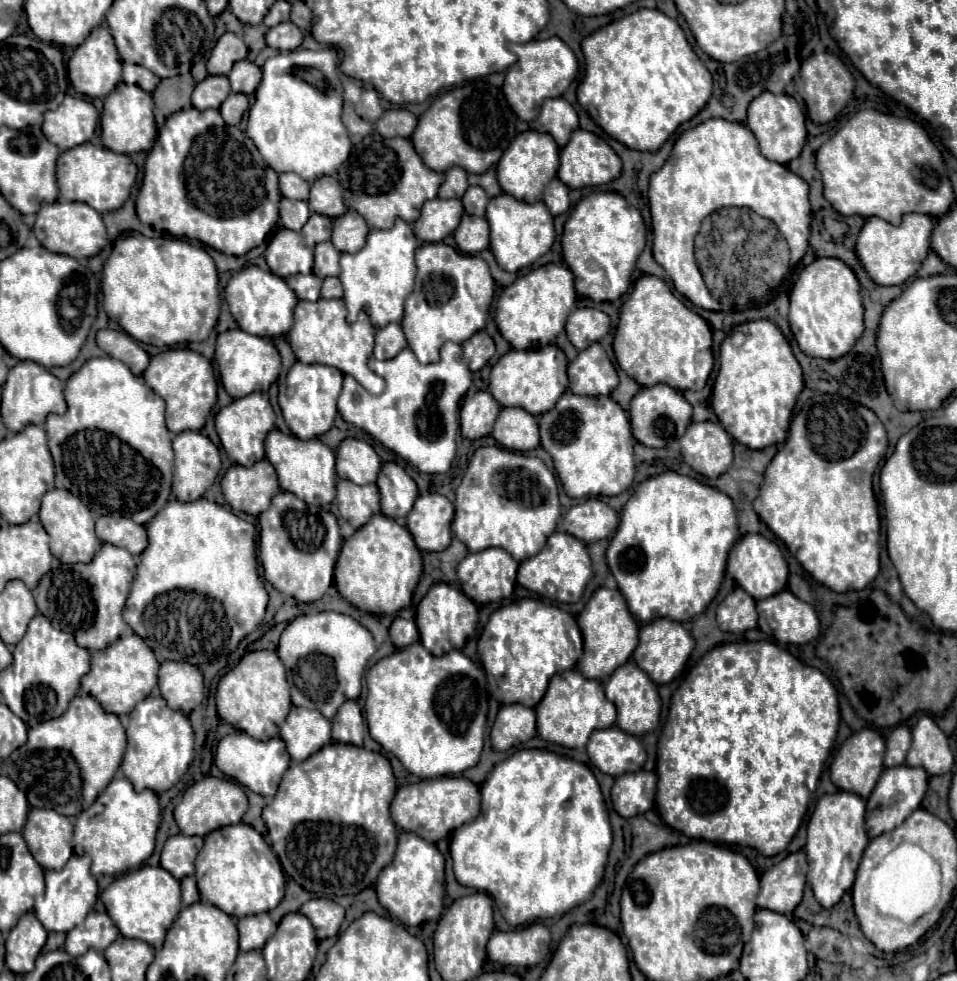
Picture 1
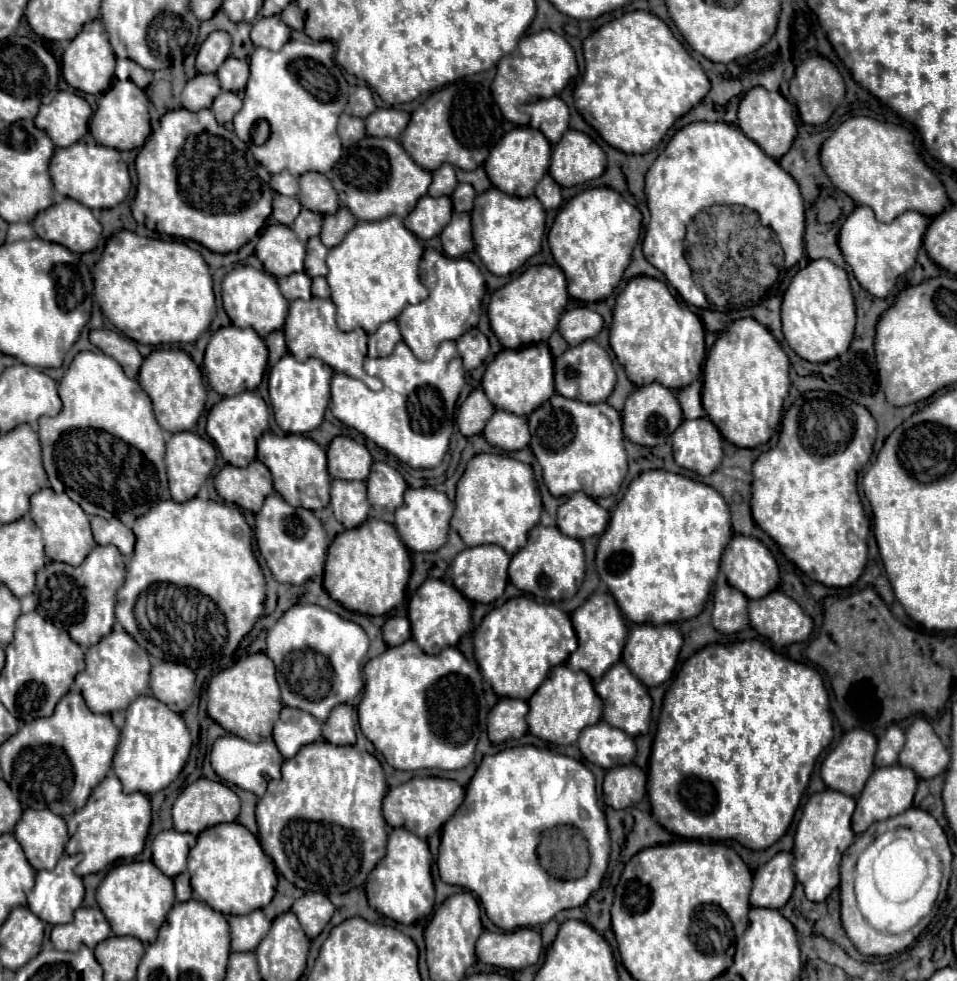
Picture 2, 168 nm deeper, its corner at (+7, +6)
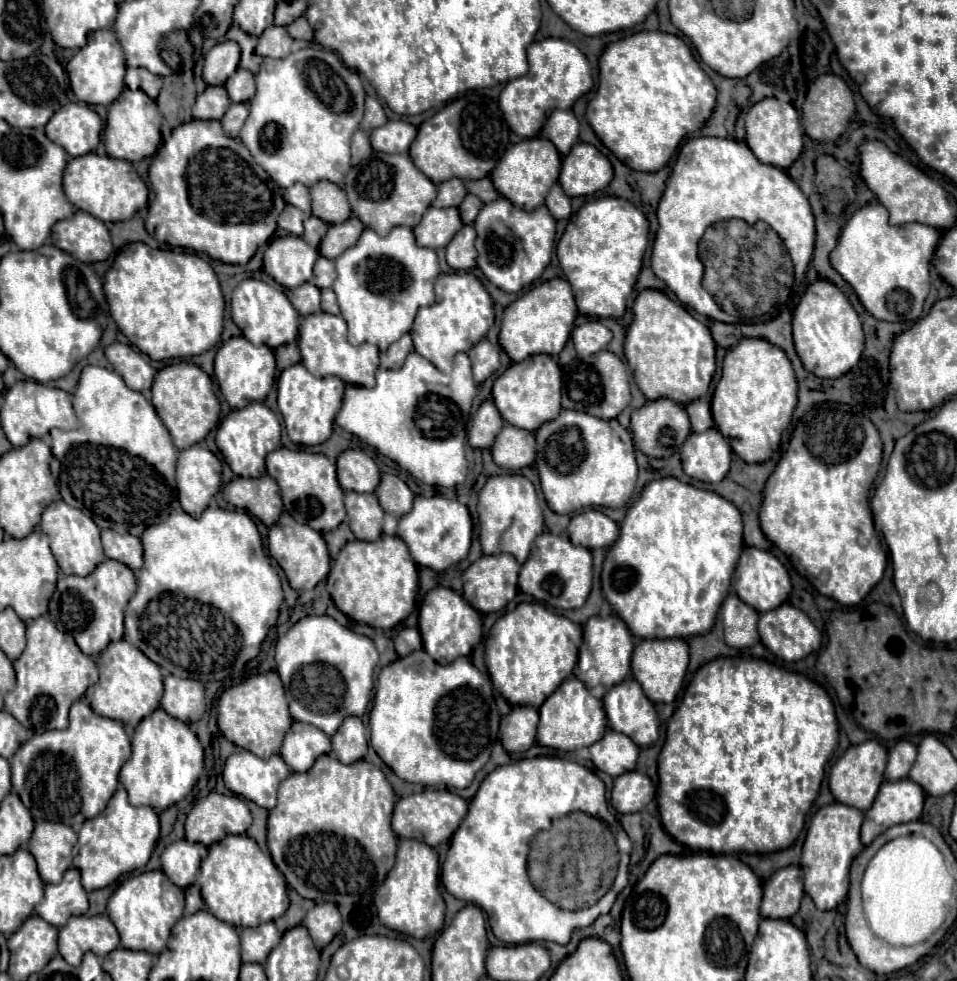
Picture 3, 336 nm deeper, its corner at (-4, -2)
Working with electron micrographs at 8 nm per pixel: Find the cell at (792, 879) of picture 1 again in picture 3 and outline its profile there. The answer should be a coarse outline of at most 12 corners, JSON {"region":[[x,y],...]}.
{"region":[[800,867],[778,869],[764,883],[762,917],[790,919],[804,883]]}

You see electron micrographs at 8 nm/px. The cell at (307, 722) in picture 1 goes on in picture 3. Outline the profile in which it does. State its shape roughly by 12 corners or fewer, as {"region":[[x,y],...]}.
{"region":[[294,721],[280,755],[290,771],[304,773],[330,751],[330,737]]}

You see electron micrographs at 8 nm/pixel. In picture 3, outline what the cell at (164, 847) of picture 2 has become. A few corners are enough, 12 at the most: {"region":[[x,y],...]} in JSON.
{"region":[[186,839],[164,849],[162,871],[186,889],[196,879],[202,847]]}

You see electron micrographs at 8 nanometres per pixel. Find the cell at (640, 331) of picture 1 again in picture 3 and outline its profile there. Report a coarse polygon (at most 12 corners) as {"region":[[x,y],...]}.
{"region":[[662,291],[634,301],[626,361],[686,405],[716,369],[710,329]]}

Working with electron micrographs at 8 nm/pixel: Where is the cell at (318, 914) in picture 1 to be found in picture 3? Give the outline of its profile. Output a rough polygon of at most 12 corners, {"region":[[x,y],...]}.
{"region":[[320,903],[304,919],[318,949],[342,927],[336,905]]}

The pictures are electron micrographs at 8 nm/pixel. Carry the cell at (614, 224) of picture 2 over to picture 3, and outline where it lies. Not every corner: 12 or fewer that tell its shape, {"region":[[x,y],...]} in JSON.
{"region":[[586,203],[556,253],[582,315],[620,319],[648,221]]}

